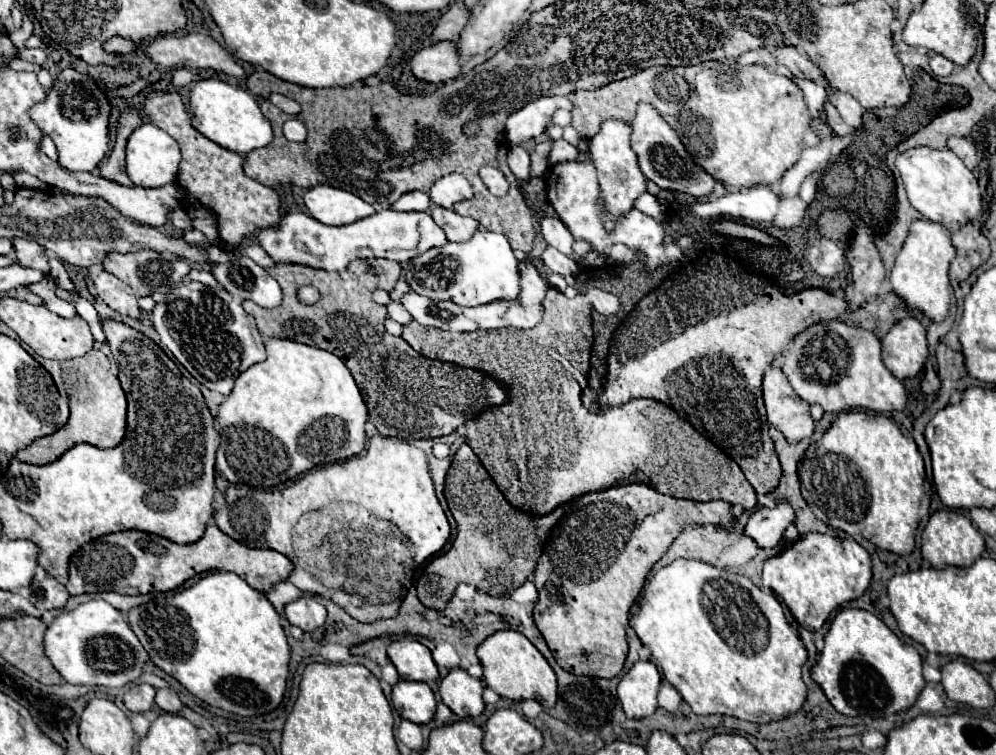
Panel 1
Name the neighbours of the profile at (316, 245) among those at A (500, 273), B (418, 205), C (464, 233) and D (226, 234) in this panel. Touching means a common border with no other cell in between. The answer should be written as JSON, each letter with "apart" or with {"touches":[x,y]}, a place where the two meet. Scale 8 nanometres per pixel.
{"A":{"touches":[426,251]},"B":{"touches":[408,211]},"C":{"touches":[438,226]},"D":{"touches":[270,225]}}

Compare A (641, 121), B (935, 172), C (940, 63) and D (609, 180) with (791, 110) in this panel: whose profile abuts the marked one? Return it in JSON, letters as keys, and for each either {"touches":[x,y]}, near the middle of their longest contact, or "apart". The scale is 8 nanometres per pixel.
{"A":{"touches":[677,135]},"B":"apart","C":"apart","D":{"touches":[613,119]}}

